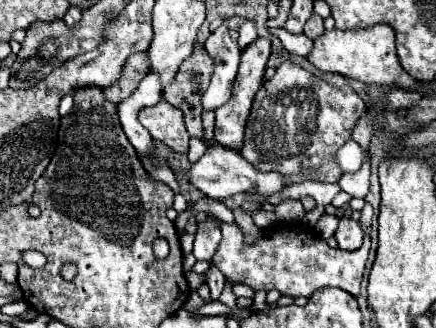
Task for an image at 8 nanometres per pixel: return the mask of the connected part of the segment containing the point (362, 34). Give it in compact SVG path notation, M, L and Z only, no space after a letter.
M378 25L378 27L366 27L366 29L332 29L324 31L318 39L314 39L314 47L306 57L314 67L318 67L324 73L340 73L344 77L362 81L366 85L376 87L402 87L402 89L414 89L416 81L402 71L396 47L394 47L394 31L392 27Z

